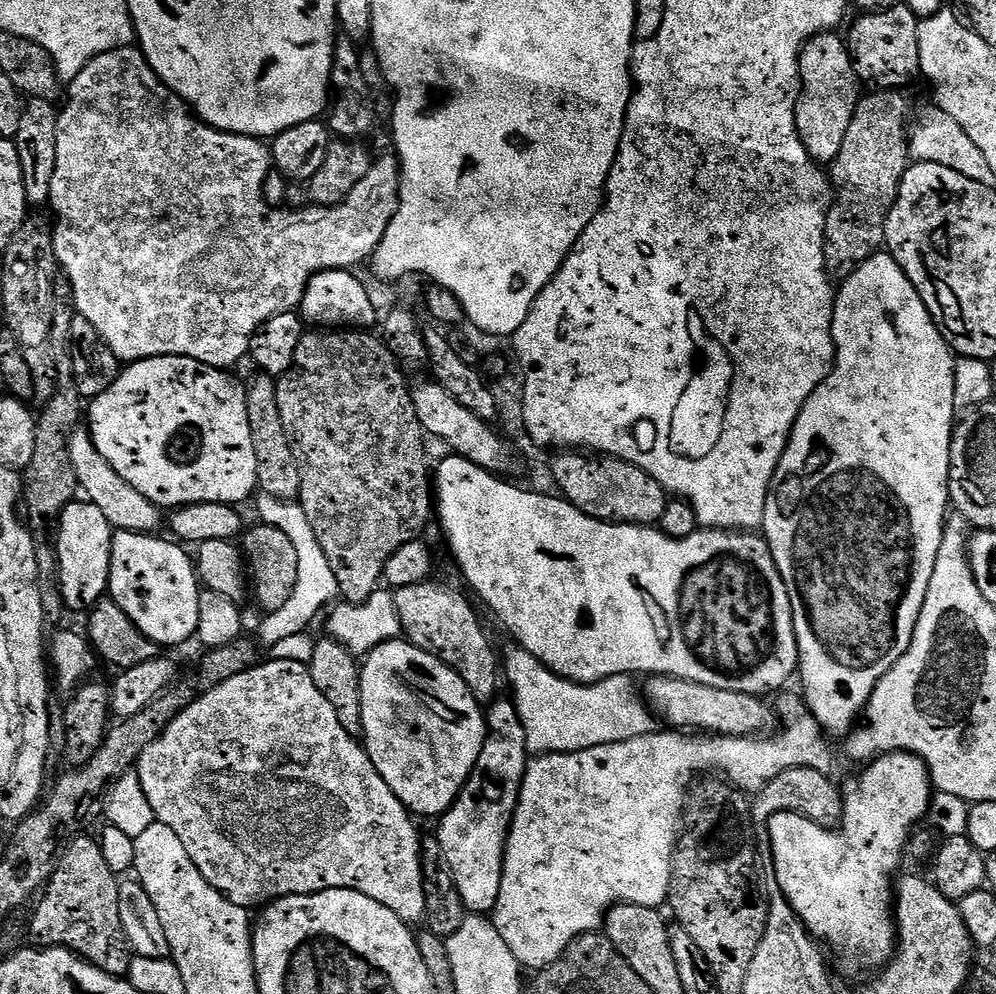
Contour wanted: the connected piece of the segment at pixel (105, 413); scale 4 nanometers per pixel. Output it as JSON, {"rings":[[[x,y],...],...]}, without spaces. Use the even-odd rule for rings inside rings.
{"rings":[[[155,356],[145,360],[129,363],[117,376],[116,381],[102,394],[98,394],[89,404],[87,431],[92,433],[92,441],[106,458],[108,465],[124,479],[138,494],[142,494],[150,502],[154,502],[161,510],[187,508],[189,504],[231,504],[240,506],[243,500],[253,499],[252,491],[257,491],[258,460],[254,454],[254,443],[250,432],[249,415],[247,413],[248,389],[240,385],[232,377],[231,371],[215,368],[209,364],[198,362],[189,356]]]}

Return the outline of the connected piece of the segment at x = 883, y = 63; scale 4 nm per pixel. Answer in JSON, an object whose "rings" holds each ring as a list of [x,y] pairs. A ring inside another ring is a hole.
{"rings":[[[897,2],[892,8],[864,12],[846,32],[848,53],[861,85],[876,90],[904,90],[915,76],[921,75],[918,50],[920,20],[908,9],[907,3]]]}

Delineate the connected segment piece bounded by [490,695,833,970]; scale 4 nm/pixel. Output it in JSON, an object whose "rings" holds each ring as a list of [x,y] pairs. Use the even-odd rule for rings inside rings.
{"rings":[[[781,695],[780,701],[774,704],[774,712],[778,717],[778,728],[781,732],[773,740],[768,738],[749,738],[746,736],[717,736],[715,734],[685,734],[680,730],[654,730],[648,736],[630,738],[626,742],[614,742],[594,746],[590,750],[577,752],[551,752],[549,756],[536,756],[529,759],[528,768],[524,771],[524,781],[520,787],[520,797],[512,815],[512,828],[508,831],[508,845],[504,848],[504,869],[502,870],[502,890],[498,890],[498,902],[490,919],[506,946],[510,948],[517,962],[525,969],[539,970],[548,968],[570,946],[572,940],[584,936],[588,932],[597,931],[603,925],[604,917],[614,904],[637,904],[647,908],[659,909],[668,899],[668,887],[671,884],[672,856],[676,852],[678,833],[682,828],[682,817],[685,812],[686,793],[693,783],[692,776],[702,774],[719,774],[728,784],[735,786],[745,794],[761,792],[764,787],[782,770],[791,768],[813,768],[819,772],[831,773],[832,752],[828,749],[826,733],[820,723],[812,716],[812,711],[799,695]]]}

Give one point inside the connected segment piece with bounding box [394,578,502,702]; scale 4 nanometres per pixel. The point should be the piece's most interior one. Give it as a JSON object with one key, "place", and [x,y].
{"place":[434,617]}

